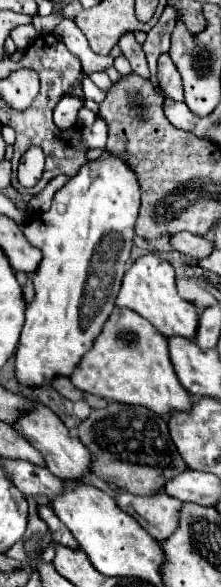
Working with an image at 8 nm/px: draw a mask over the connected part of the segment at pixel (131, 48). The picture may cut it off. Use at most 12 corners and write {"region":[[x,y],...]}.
{"region":[[126,32],[118,46],[128,58],[132,72],[148,78],[142,44]]}

